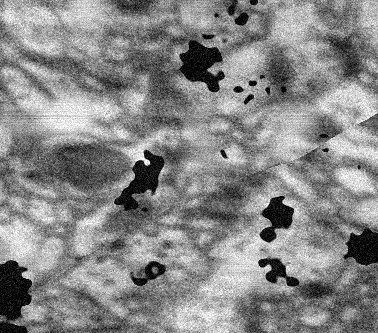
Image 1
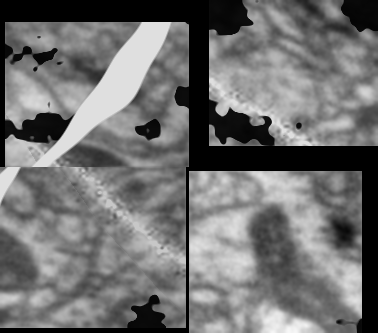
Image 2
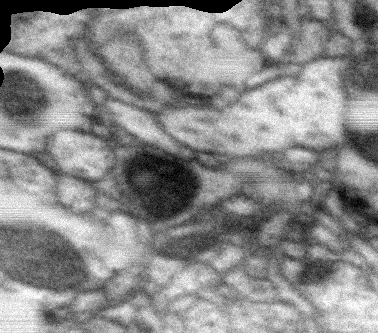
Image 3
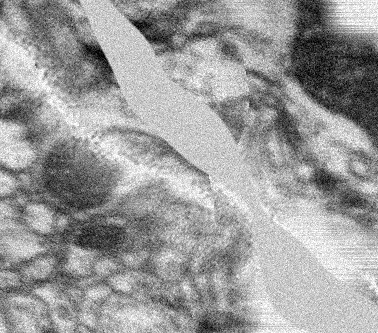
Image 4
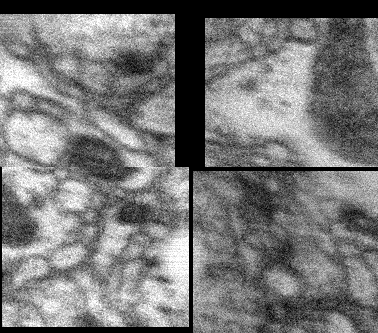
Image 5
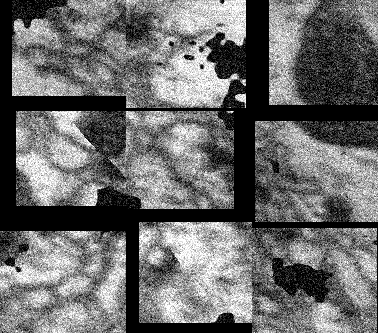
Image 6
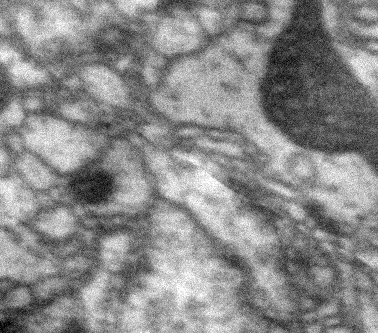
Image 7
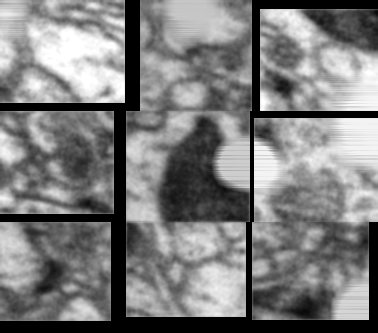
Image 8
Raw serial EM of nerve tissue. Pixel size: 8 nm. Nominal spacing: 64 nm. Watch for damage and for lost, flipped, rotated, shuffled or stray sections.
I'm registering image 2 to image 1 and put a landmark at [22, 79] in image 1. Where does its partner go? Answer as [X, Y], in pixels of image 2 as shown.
[18, 72]

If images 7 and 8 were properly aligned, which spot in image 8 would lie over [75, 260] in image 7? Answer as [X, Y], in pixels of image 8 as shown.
[321, 228]

